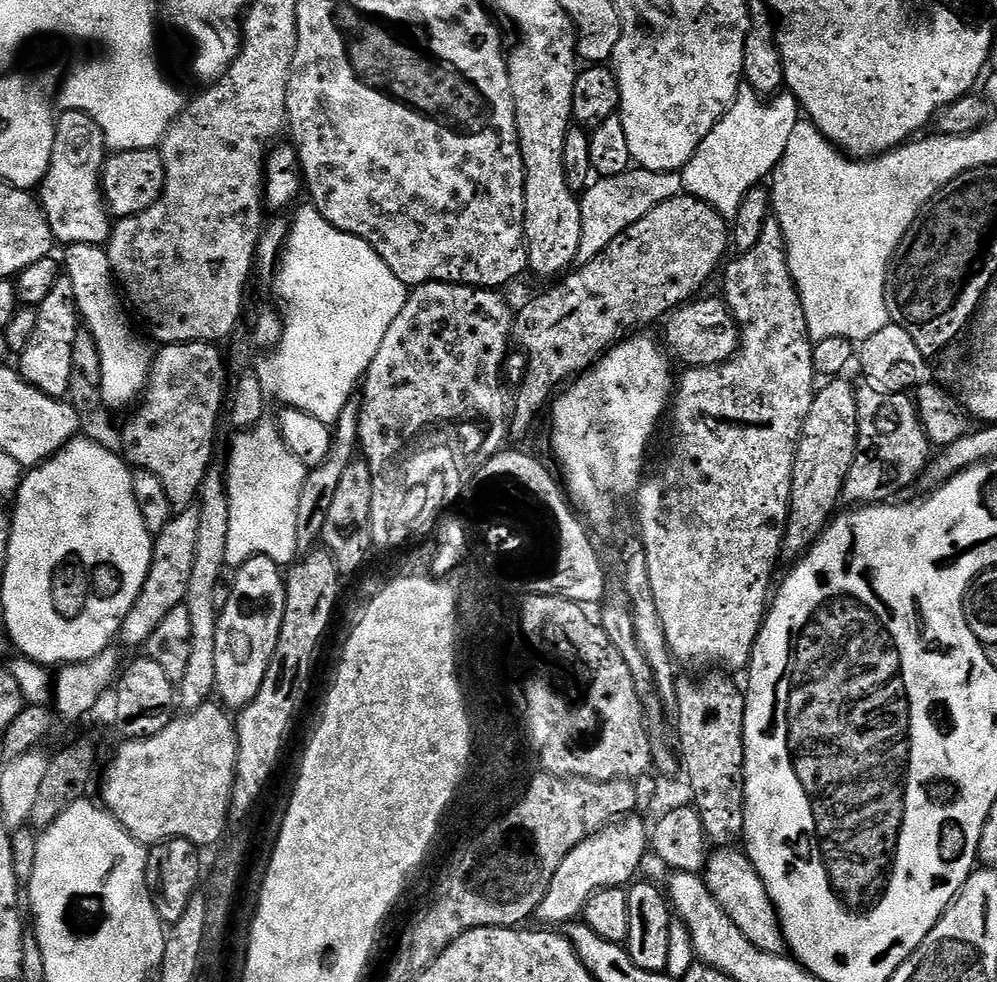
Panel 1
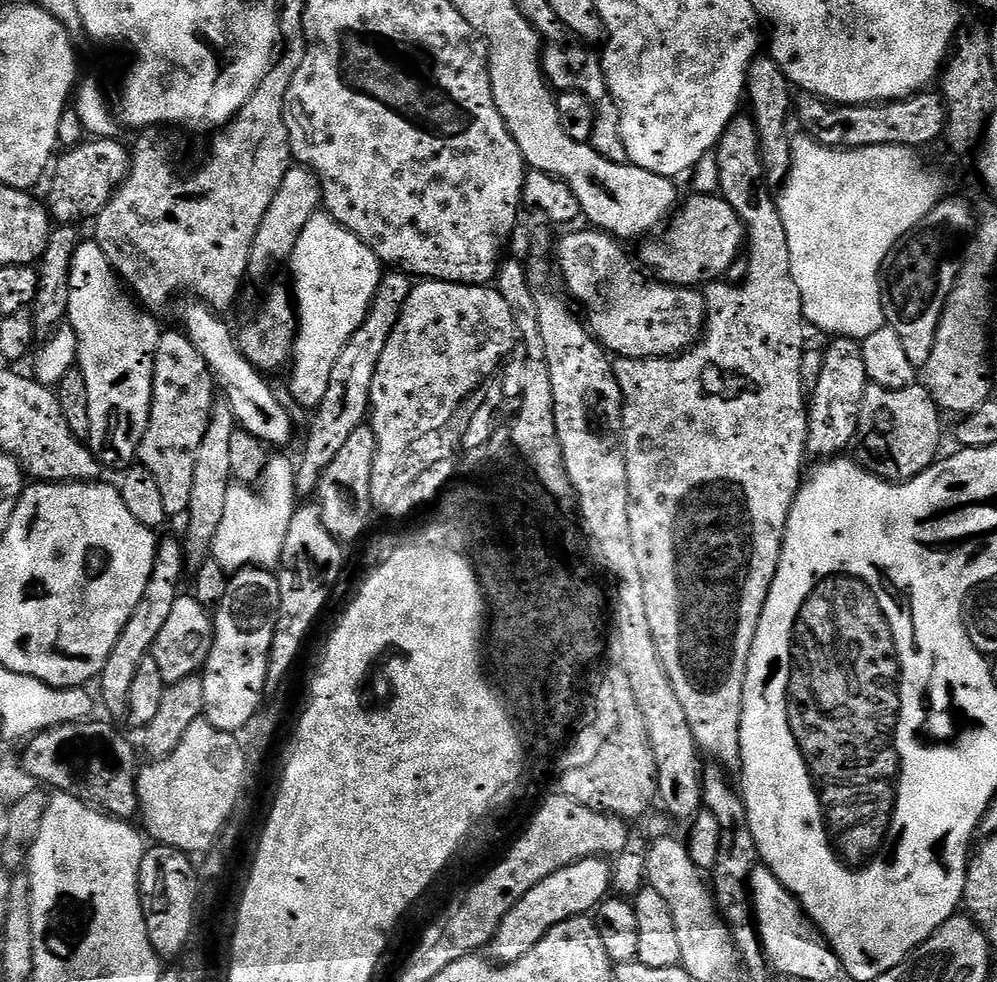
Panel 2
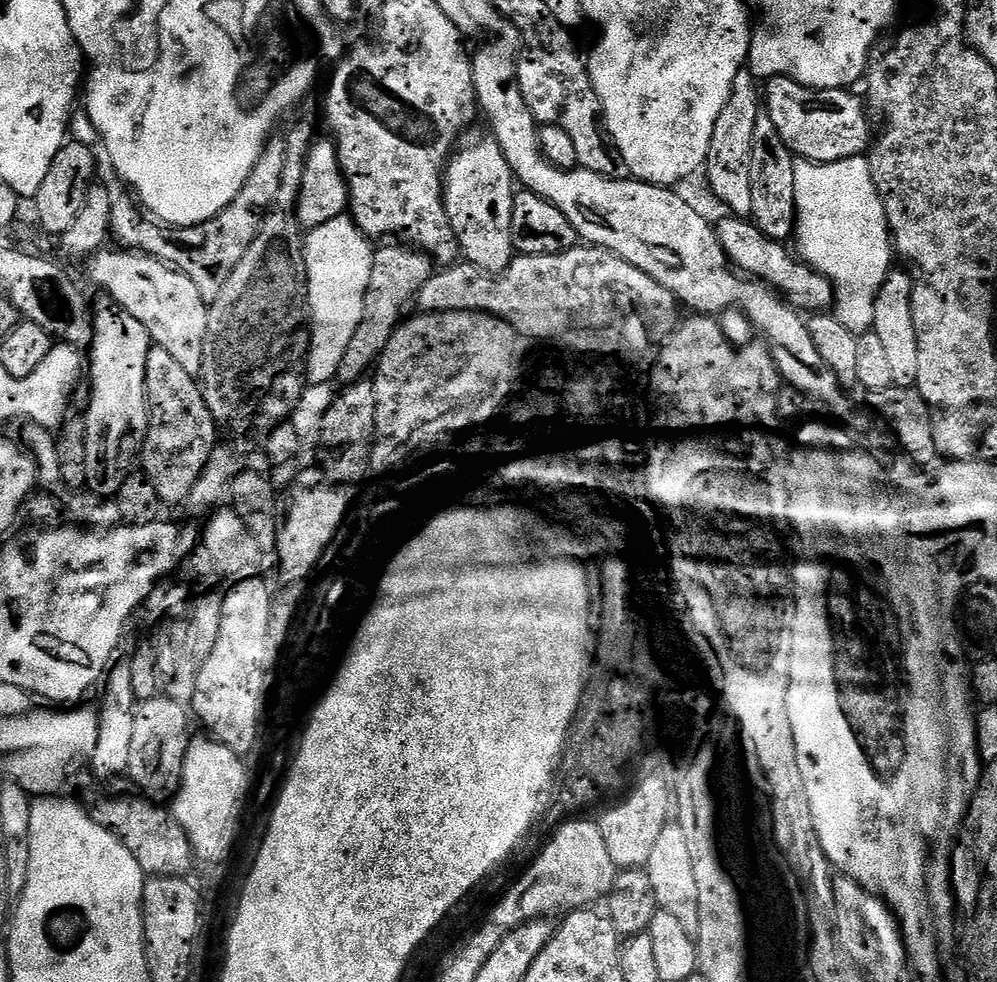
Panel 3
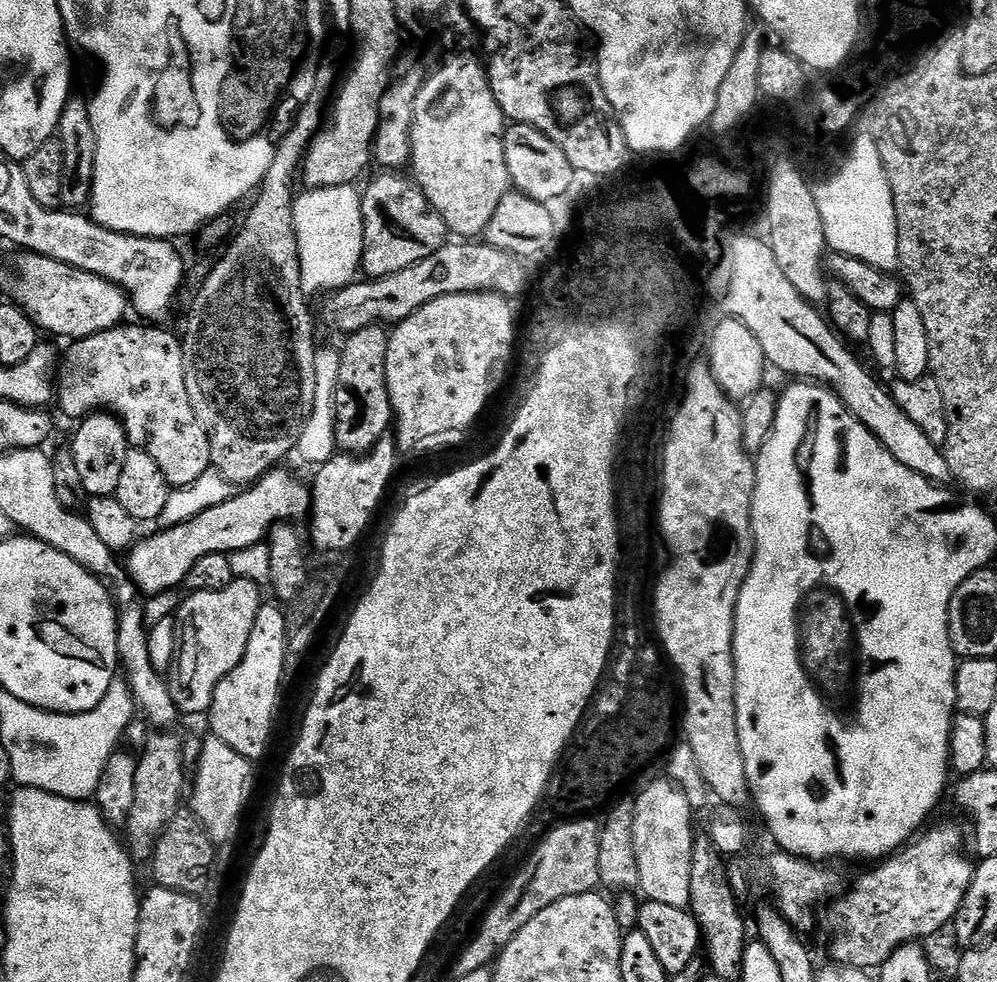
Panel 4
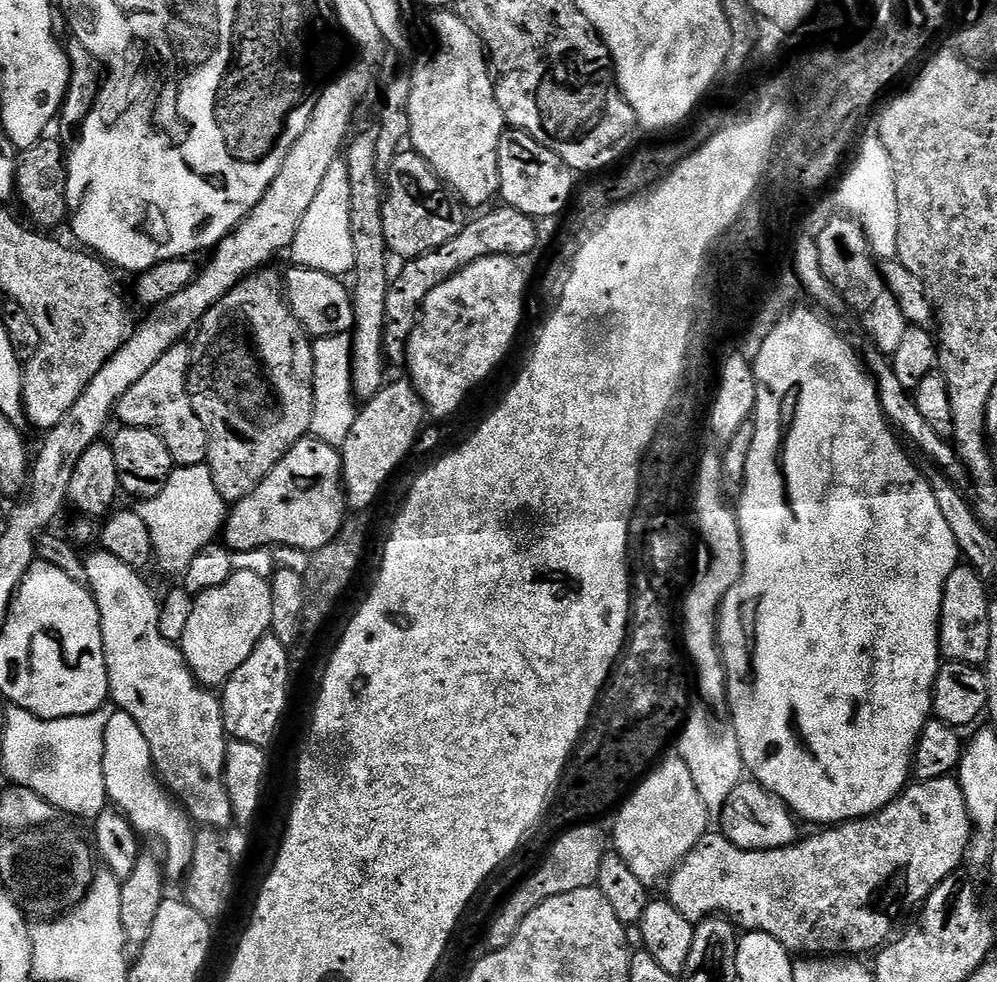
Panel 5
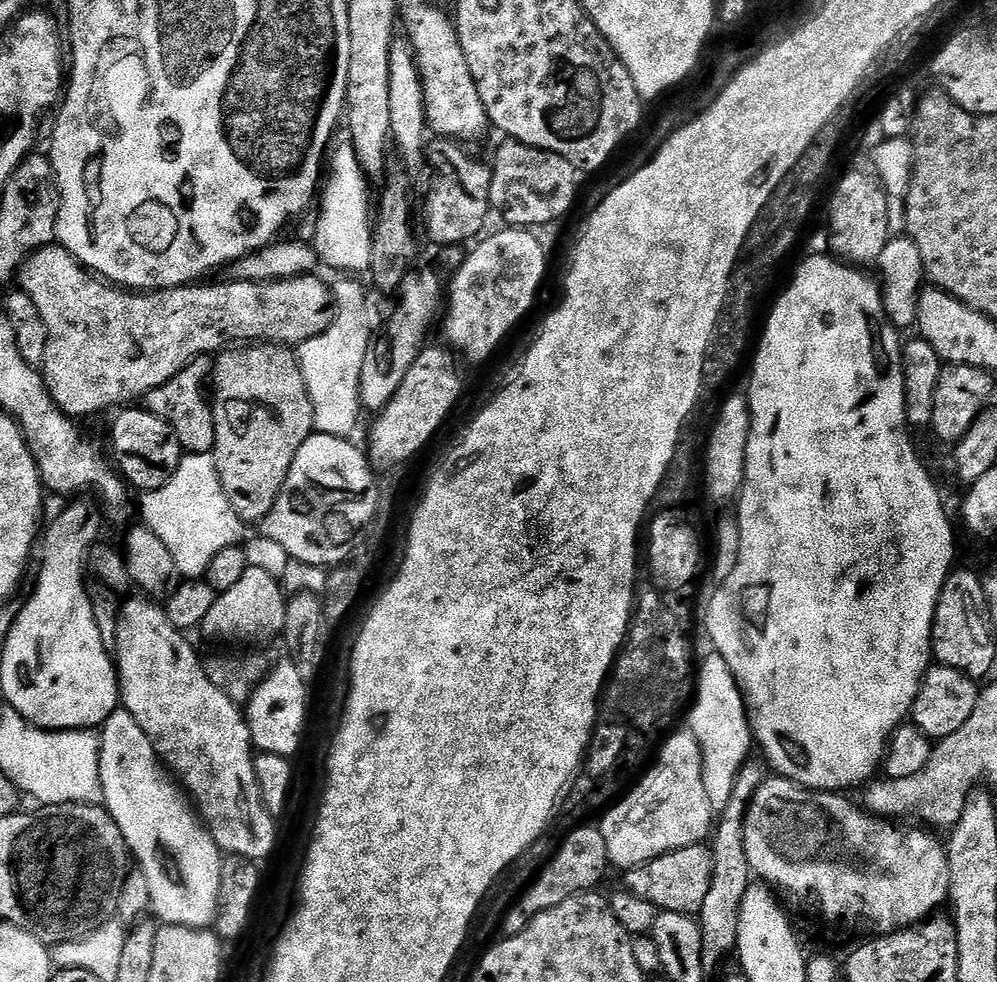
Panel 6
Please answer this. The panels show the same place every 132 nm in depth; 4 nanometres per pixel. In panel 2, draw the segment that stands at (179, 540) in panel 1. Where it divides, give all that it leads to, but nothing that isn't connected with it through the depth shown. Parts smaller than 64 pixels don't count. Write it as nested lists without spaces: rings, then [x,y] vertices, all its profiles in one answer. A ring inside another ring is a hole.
[[[168,536],[156,545],[156,557],[154,558],[154,570],[150,574],[150,582],[144,591],[144,597],[138,602],[130,622],[124,627],[124,632],[114,642],[114,650],[110,650],[110,658],[106,666],[100,671],[98,685],[100,684],[100,696],[108,707],[111,719],[124,720],[128,714],[128,699],[130,698],[130,686],[134,683],[134,674],[138,674],[138,666],[150,655],[158,633],[162,626],[166,626],[166,618],[170,618],[170,610],[174,602],[182,594],[180,583],[184,580],[184,560],[186,561],[186,548],[174,537]]]

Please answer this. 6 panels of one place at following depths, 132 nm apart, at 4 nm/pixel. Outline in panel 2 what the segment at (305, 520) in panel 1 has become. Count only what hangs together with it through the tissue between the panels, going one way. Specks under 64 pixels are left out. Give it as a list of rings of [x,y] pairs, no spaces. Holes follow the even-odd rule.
[[[398,270],[388,273],[381,279],[379,290],[372,299],[371,310],[368,311],[362,326],[354,332],[350,342],[334,362],[334,370],[330,372],[330,386],[326,388],[326,398],[314,409],[316,416],[308,428],[308,437],[304,440],[304,453],[298,459],[296,470],[296,487],[301,493],[317,491],[320,479],[327,467],[338,458],[338,452],[345,448],[350,434],[354,430],[365,427],[370,416],[372,399],[370,390],[374,386],[374,370],[378,370],[378,361],[386,348],[386,342],[393,332],[400,317],[406,298],[412,289],[411,279]]]

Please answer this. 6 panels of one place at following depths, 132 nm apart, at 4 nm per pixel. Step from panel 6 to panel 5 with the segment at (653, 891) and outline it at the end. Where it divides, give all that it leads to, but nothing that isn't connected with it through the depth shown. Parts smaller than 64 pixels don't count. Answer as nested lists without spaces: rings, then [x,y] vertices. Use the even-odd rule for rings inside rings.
[[[943,776],[942,778],[934,778],[933,780],[916,780],[909,783],[908,787],[900,793],[896,799],[885,806],[881,812],[875,812],[873,816],[863,820],[846,820],[843,824],[825,827],[817,836],[808,836],[799,839],[796,843],[786,846],[785,848],[775,848],[774,850],[746,850],[734,846],[734,842],[730,842],[719,831],[709,830],[705,836],[696,843],[694,850],[690,850],[690,854],[686,854],[686,858],[673,870],[671,876],[666,881],[668,893],[666,899],[668,903],[674,906],[674,910],[678,910],[678,914],[682,914],[682,918],[693,922],[699,922],[705,916],[715,916],[717,914],[729,919],[733,924],[739,926],[745,933],[761,932],[762,934],[773,935],[788,951],[792,954],[815,954],[817,957],[851,957],[860,958],[863,952],[869,954],[875,953],[884,947],[893,939],[892,932],[892,916],[884,908],[876,905],[876,895],[879,892],[885,892],[890,899],[896,904],[901,904],[904,908],[919,909],[924,901],[928,899],[938,885],[940,885],[946,877],[953,875],[957,871],[956,868],[963,862],[964,856],[969,855],[972,846],[972,837],[974,829],[972,819],[966,810],[966,798],[960,789],[959,779],[952,776]]]

